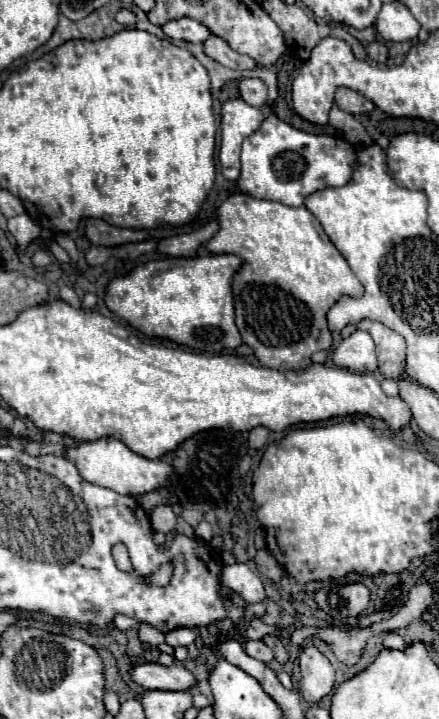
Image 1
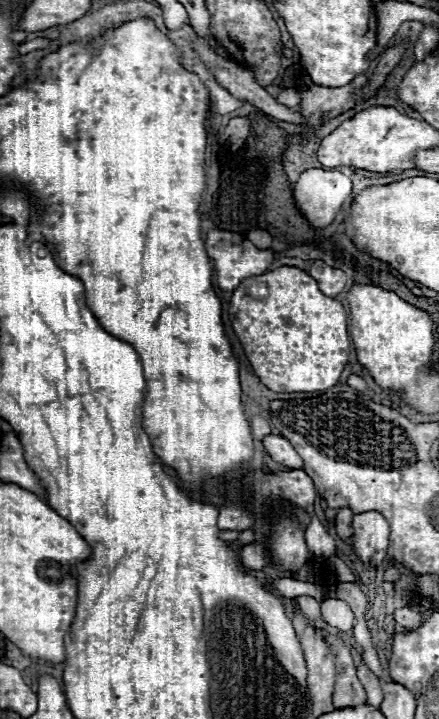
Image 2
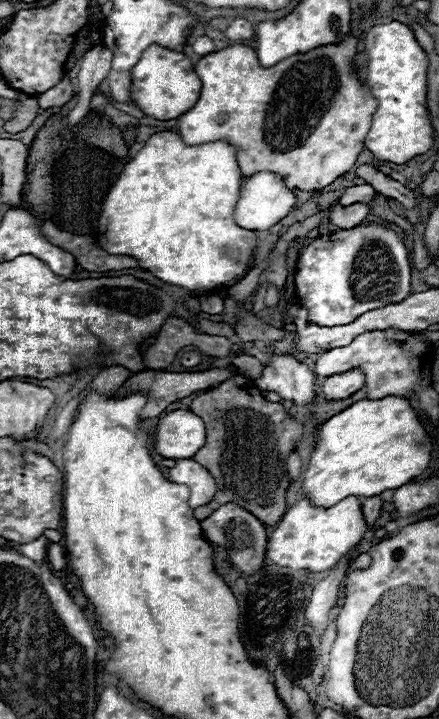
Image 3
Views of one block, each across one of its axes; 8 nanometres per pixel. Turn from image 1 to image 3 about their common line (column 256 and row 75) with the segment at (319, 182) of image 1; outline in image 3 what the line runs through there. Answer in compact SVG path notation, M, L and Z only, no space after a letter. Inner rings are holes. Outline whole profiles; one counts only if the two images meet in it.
M160 44L148 46L138 64L130 70L130 98L134 104L146 114L156 120L172 120L188 112L200 96L202 82L194 72L194 66L186 52L174 52Z

